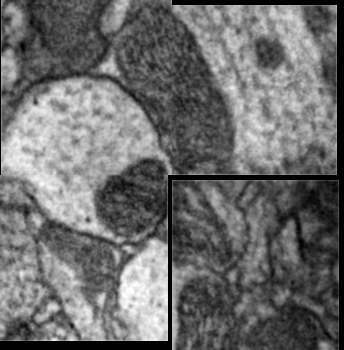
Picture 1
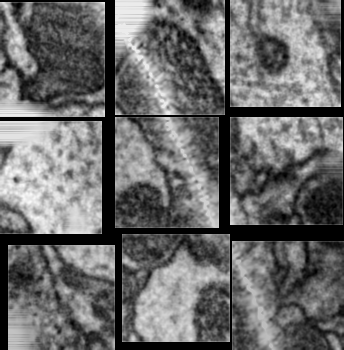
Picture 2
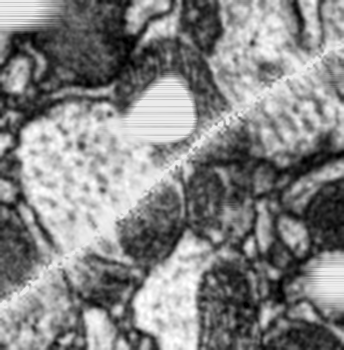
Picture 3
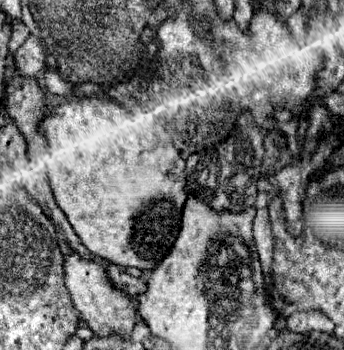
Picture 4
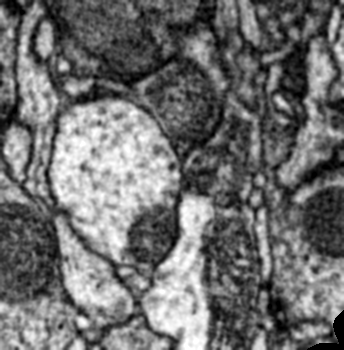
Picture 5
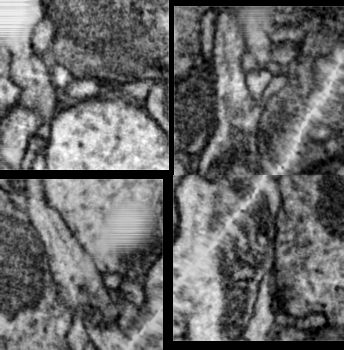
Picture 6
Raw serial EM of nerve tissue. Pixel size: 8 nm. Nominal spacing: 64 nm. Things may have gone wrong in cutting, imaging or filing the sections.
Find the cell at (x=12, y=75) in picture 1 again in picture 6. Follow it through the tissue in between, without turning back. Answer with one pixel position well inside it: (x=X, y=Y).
(x=44, y=35)

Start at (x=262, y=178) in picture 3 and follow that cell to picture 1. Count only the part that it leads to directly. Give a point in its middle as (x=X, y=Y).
(x=231, y=185)

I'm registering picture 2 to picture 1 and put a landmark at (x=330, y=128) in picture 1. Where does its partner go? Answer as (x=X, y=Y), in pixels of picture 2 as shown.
(x=335, y=129)

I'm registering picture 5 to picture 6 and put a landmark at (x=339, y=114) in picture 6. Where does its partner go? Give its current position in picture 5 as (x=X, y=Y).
(x=340, y=121)

